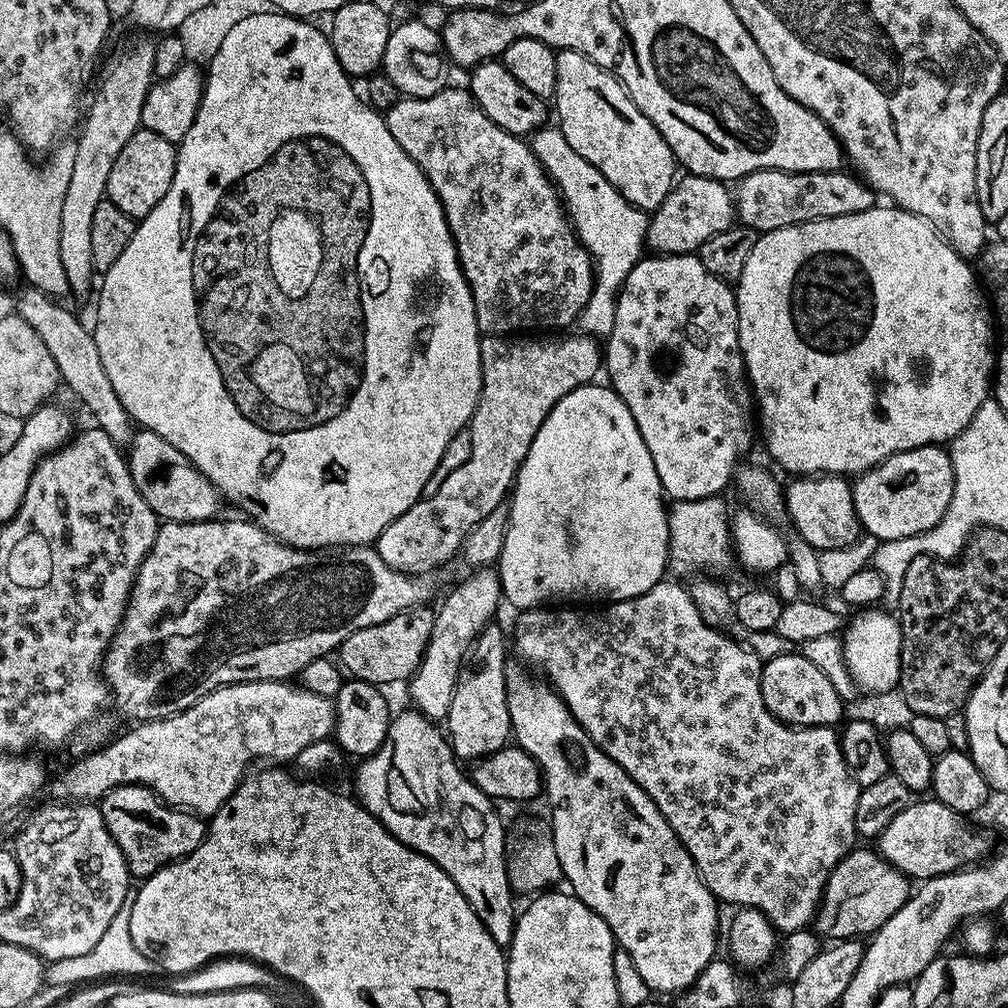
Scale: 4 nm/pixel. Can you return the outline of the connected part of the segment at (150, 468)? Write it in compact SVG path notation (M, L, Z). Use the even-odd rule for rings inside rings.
M147 430L137 431L127 445L126 459L138 494L146 498L146 506L150 506L161 521L202 522L219 513L216 511L222 505L222 497L216 487L192 465L182 450L174 450L166 438L158 438L158 434Z

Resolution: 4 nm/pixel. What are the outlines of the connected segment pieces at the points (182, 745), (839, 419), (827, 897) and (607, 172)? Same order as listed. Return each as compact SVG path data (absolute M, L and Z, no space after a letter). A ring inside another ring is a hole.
M251 680L245 684L226 684L223 688L216 688L210 694L206 694L194 706L182 710L176 716L167 716L161 720L145 720L137 723L135 726L132 726L129 732L122 733L113 744L108 744L98 752L92 752L89 756L82 757L73 768L66 769L53 782L52 792L56 795L53 797L60 802L96 802L103 798L110 790L117 788L119 784L143 784L144 787L156 793L165 804L186 812L191 812L201 818L211 818L234 794L234 790L239 786L241 780L244 779L246 773L249 771L248 764L254 763L255 760L264 760L260 762L284 762L280 760L288 760L288 762L295 761L296 755L302 750L306 750L306 746L310 746L319 740L329 739L333 735L335 727L336 709L333 701L322 698L310 690L306 690L299 683L285 682L282 680Z
M880 207L775 228L761 234L754 250L750 250L750 258L746 258L742 278L734 285L738 306L738 342L758 409L759 431L760 428L764 431L764 440L768 443L773 462L788 472L796 472L792 474L800 478L813 474L852 478L869 472L873 466L899 452L927 444L947 445L968 425L970 418L974 418L978 406L989 399L994 384L994 365L998 359L994 351L994 312L986 299L985 289L978 283L973 265L971 268L968 265L971 263L957 254L926 218L904 208Z
M853 847L852 851L840 859L838 866L834 866L834 870L828 876L828 881L824 883L820 906L816 909L815 931L821 937L827 938L829 936L827 939L832 942L864 938L878 931L889 918L894 918L894 914L898 914L898 910L902 910L902 906L906 906L909 896L914 891L909 877L899 872L890 862L886 862L879 851L872 849L871 852L868 848L860 847Z
M561 48L556 52L556 69L558 78L556 79L554 112L555 115L556 112L560 115L558 127L566 138L566 142L570 142L570 146L574 146L574 150L578 150L578 154L582 154L586 162L593 164L631 204L644 209L649 214L655 212L666 198L666 194L671 192L674 177L678 172L676 157L662 138L662 134L658 134L650 118L646 118L646 114L642 114L638 106L634 106L624 85L611 72L598 66L589 56Z

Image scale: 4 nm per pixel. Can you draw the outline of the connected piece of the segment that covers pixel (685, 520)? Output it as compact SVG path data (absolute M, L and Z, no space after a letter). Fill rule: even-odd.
M711 496L697 500L675 501L668 513L668 529L672 532L672 542L668 545L668 559L673 573L696 572L699 568L720 572L734 564L730 509L728 510L724 498Z

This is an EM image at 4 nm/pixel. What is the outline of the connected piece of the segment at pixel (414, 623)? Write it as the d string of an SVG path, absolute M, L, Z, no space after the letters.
M431 607L408 608L394 614L386 622L354 630L350 638L340 643L338 664L351 679L365 680L367 684L385 686L411 680L424 657L430 634L434 630L435 611Z

